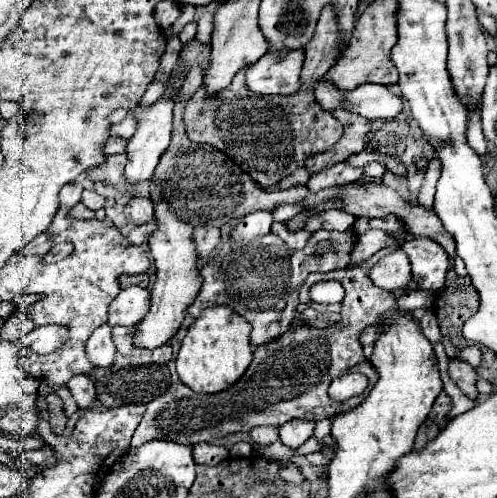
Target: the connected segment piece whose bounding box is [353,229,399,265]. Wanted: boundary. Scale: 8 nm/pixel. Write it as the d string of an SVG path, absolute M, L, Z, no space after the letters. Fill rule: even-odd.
M369 229L363 235L359 235L357 245L353 247L353 265L359 265L361 261L365 261L367 257L371 257L373 253L377 253L379 249L391 247L399 243L395 237L383 233L381 229Z

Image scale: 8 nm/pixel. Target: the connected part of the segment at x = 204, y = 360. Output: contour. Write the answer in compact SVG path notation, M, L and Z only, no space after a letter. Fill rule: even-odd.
M229 305L203 309L201 315L187 327L187 335L177 355L177 373L181 381L199 393L217 393L233 385L233 381L237 381L241 373L245 373L253 357L249 335L249 321L229 309Z

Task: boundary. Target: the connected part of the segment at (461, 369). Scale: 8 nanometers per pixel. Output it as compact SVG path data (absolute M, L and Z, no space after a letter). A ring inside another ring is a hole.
M449 359L449 377L451 377L451 381L455 381L459 385L459 389L467 397L475 399L479 395L477 387L475 387L475 369L469 363L465 363L461 359Z

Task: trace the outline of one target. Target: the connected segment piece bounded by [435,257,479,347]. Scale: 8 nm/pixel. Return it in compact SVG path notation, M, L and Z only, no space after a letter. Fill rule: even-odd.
M449 257L451 267L447 271L445 289L435 297L435 313L439 321L439 329L443 335L447 335L453 345L467 347L469 341L463 341L461 327L463 323L473 317L479 309L479 297L473 289L473 283L469 277L459 277L453 269L453 257Z

